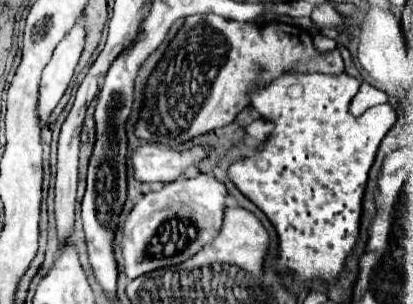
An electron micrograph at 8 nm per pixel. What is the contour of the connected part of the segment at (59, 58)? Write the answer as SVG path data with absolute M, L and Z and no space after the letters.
M81 17L77 25L69 31L69 35L61 41L61 45L57 45L53 59L43 71L41 87L39 87L39 105L37 105L41 127L49 121L53 109L57 107L59 99L67 91L71 77L75 73L75 65L81 57L83 45L85 45L85 29Z

